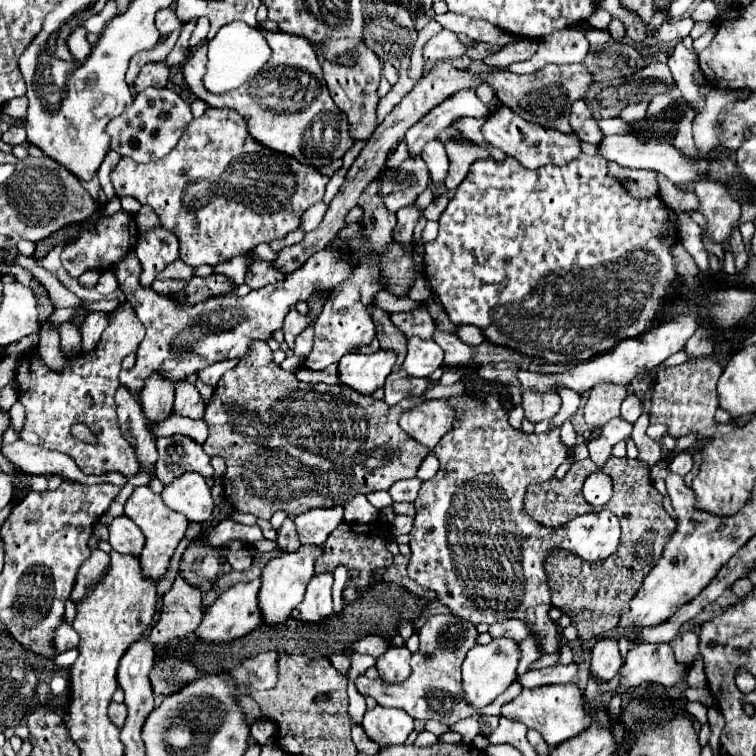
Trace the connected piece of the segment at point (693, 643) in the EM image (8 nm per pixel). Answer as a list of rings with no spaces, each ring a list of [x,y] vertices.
[[[684,631],[678,633],[672,641],[670,647],[674,649],[676,661],[690,665],[692,659],[698,655],[698,635],[694,631]]]

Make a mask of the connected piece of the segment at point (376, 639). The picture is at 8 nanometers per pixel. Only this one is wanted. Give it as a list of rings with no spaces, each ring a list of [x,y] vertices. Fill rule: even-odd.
[[[366,635],[366,637],[350,643],[350,651],[366,653],[366,655],[372,655],[372,657],[380,657],[386,651],[386,647],[388,647],[388,643],[380,635]]]

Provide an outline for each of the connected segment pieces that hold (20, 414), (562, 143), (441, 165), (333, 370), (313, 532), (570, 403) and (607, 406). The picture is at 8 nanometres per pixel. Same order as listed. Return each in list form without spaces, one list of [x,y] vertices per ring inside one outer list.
[[[16,401],[16,403],[12,405],[12,409],[10,409],[10,417],[12,417],[12,427],[14,427],[16,431],[20,431],[25,419],[25,408],[20,401]]]
[[[502,105],[496,115],[488,115],[486,123],[482,125],[482,135],[490,145],[518,159],[528,169],[538,169],[542,165],[568,165],[572,159],[580,155],[580,145],[582,145],[582,139],[576,133],[566,135],[566,133],[558,133],[556,129],[528,123],[506,105]]]
[[[430,141],[424,149],[422,149],[422,159],[426,161],[428,169],[430,169],[430,179],[434,185],[442,185],[446,179],[446,169],[448,169],[448,157],[446,157],[446,149],[442,141]]]
[[[338,363],[322,369],[322,371],[312,371],[312,369],[298,369],[296,371],[296,377],[300,381],[306,381],[306,383],[338,383]]]
[[[330,507],[330,509],[310,509],[294,519],[300,541],[322,545],[328,535],[344,521],[344,507]]]
[[[560,389],[558,393],[562,397],[562,407],[560,407],[560,413],[552,419],[550,427],[562,425],[566,419],[570,419],[578,411],[578,405],[580,405],[580,397],[578,393],[572,393],[572,389]]]
[[[596,385],[584,407],[584,421],[588,427],[604,427],[610,419],[618,417],[622,399],[628,395],[622,385]]]

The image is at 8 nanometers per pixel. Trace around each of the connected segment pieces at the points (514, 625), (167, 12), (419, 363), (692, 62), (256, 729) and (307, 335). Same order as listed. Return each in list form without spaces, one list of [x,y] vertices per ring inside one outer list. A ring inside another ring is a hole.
[[[502,621],[502,623],[494,623],[490,625],[488,633],[496,639],[496,637],[508,637],[514,641],[524,641],[530,635],[530,625],[526,625],[526,621]]]
[[[166,7],[166,9],[160,9],[158,15],[156,15],[156,27],[158,31],[162,33],[162,37],[170,35],[172,31],[176,31],[180,27],[182,21],[178,21],[178,15],[172,7]]]
[[[420,337],[408,339],[408,355],[402,369],[412,377],[430,377],[438,367],[442,367],[444,353],[434,341],[424,341]]]
[[[679,42],[668,58],[668,67],[672,73],[677,88],[682,92],[686,101],[696,109],[703,108],[705,99],[699,94],[699,87],[693,80],[693,72],[699,69],[697,55]]]
[[[264,719],[256,720],[250,728],[251,736],[258,742],[260,745],[271,745],[276,742],[276,725]]]
[[[308,327],[308,329],[304,329],[298,337],[296,337],[296,343],[294,343],[294,355],[298,355],[298,357],[308,357],[310,355],[310,351],[312,351],[312,347],[314,347],[314,329],[312,327]]]

